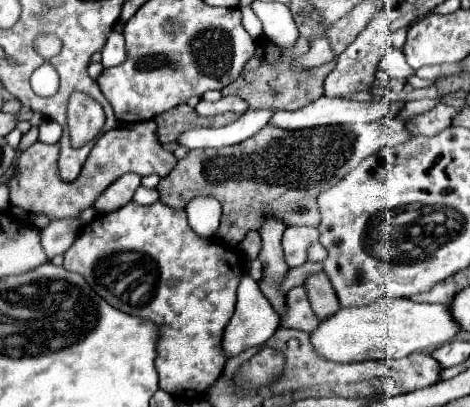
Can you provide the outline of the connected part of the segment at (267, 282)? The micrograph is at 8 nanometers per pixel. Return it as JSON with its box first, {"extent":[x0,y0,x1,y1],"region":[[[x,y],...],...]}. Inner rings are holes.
{"extent":[259,215,289,315],"region":[[[273,215],[261,217],[259,223],[259,235],[261,235],[261,253],[259,259],[263,261],[263,279],[259,281],[263,295],[271,301],[273,309],[283,315],[285,311],[285,295],[277,289],[277,279],[289,271],[289,267],[283,261],[283,247],[281,247],[281,235],[285,231],[285,223],[281,223]]]}

